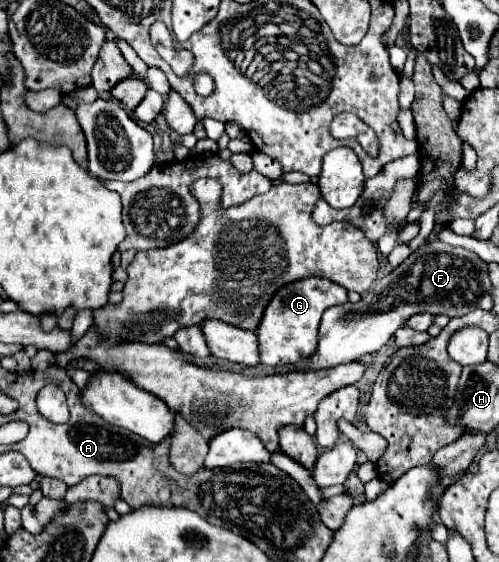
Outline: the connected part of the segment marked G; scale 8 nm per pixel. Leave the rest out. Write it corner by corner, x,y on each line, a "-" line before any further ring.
308,276
306,280
296,280
294,284
286,284
274,292
262,320
258,322
256,336
258,336
258,352
260,362
278,366
278,364
292,364
300,358
312,354
316,350
316,328
320,324
320,316
326,308
348,302
346,288
334,284
332,280
322,280
318,276

